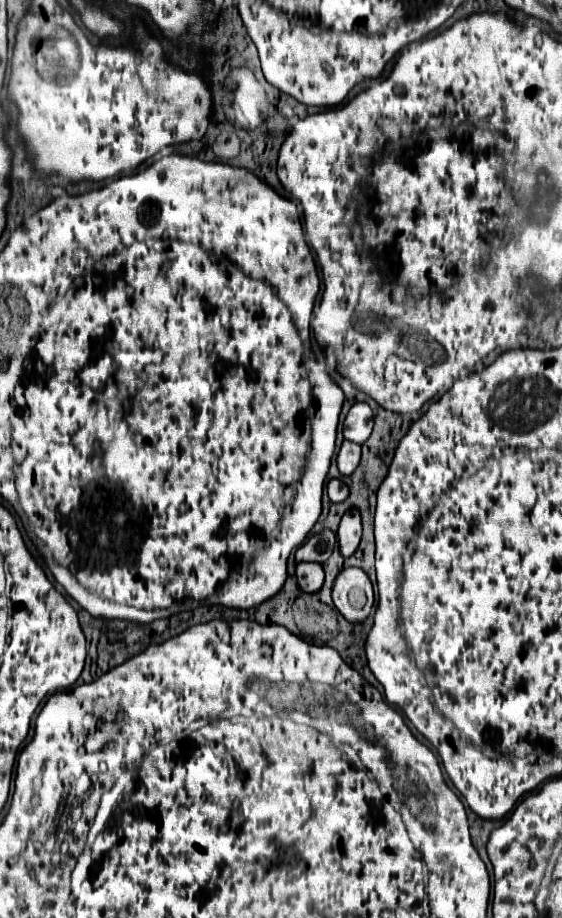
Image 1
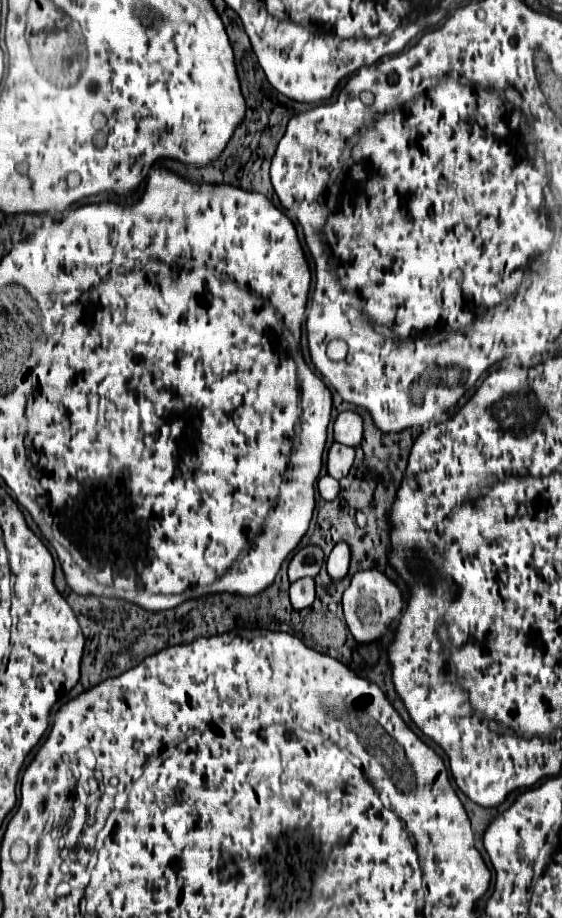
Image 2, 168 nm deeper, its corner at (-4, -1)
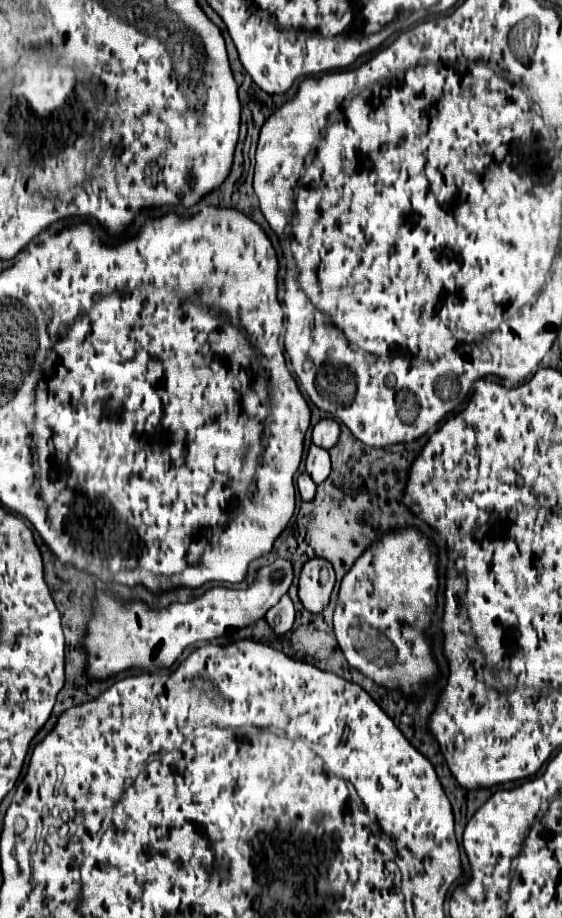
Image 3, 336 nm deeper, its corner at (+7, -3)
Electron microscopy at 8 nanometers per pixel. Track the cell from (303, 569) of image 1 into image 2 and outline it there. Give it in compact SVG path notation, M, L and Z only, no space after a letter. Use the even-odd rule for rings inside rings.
M302 578L290 586L290 604L296 612L310 608L314 602L314 580Z

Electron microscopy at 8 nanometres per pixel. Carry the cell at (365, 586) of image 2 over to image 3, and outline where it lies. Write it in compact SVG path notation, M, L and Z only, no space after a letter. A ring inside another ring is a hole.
M407 528L387 532L387 536L375 542L343 578L335 606L335 638L349 666L357 668L377 684L387 688L401 688L405 694L415 694L421 690L423 682L433 680L437 674L437 664L423 632L427 630L429 616L435 612L437 586L437 550L417 530Z

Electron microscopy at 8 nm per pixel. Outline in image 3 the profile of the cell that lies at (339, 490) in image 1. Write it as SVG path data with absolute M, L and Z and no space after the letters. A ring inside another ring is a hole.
M301 474L299 480L297 480L297 488L299 488L299 494L303 498L303 502L311 502L315 498L315 492L317 492L317 484L307 476L307 474Z

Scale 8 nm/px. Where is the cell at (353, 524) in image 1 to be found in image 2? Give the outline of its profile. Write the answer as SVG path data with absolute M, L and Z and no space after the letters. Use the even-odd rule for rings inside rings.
M344 542L342 544L336 544L334 550L330 552L328 560L326 560L328 576L334 582L340 582L348 574L348 564L350 564L350 548L346 548Z

